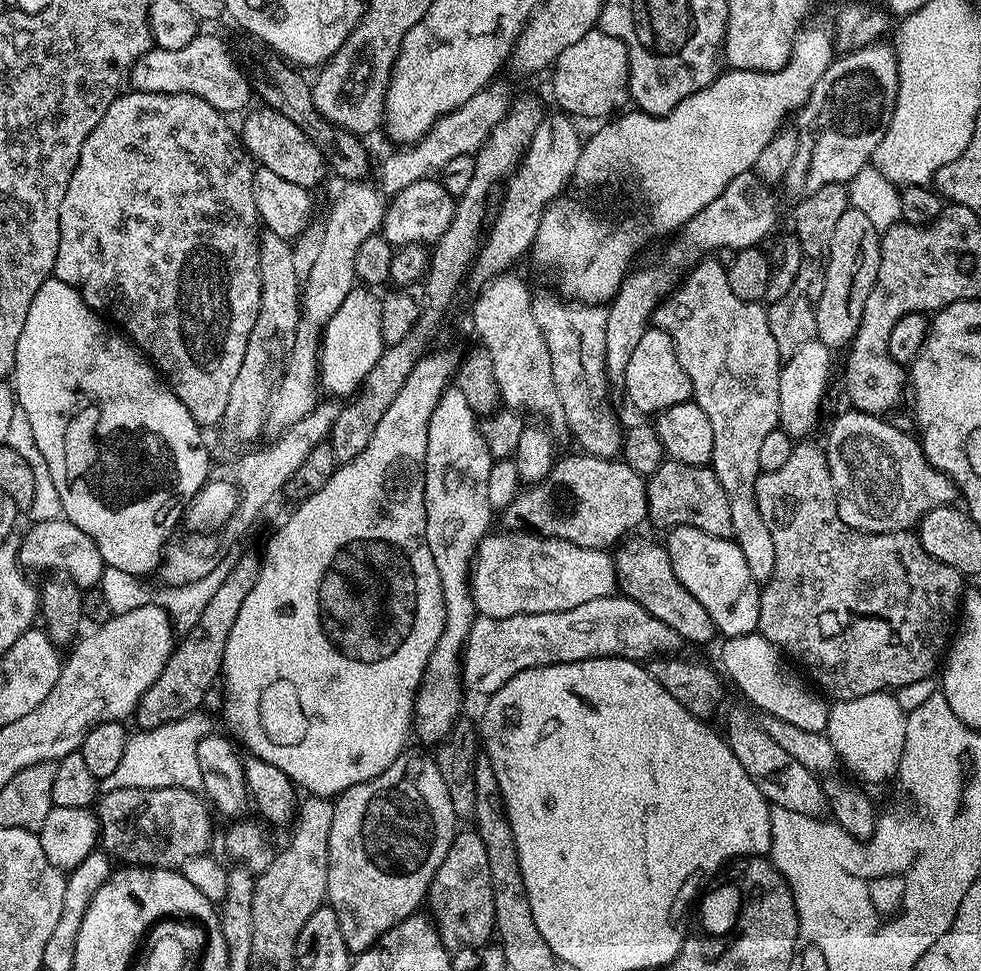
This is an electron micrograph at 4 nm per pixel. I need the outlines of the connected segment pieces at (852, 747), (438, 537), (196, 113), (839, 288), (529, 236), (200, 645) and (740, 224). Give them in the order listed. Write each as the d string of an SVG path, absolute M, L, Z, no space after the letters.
M891 691L866 694L862 698L838 700L826 712L826 735L837 757L864 780L880 784L897 775L906 742L906 709Z
M454 386L442 394L438 406L430 414L426 434L426 462L424 463L424 501L426 502L426 542L442 578L442 598L446 602L446 622L442 638L430 654L424 679L416 694L414 732L424 744L439 745L456 721L461 719L465 689L460 678L460 658L470 626L477 611L469 588L470 569L476 548L493 527L494 510L486 495L486 485L492 469L492 455L480 433L478 417L470 410L470 402Z
M125 91L102 114L102 122L90 130L70 186L66 186L66 198L62 198L60 207L60 237L56 255L55 279L66 282L80 292L82 299L101 317L107 318L113 325L121 324L123 335L127 336L149 361L158 369L161 377L170 385L182 406L190 410L190 418L201 429L219 425L222 414L226 414L226 402L230 398L230 386L242 366L242 357L246 355L246 342L250 342L250 330L260 309L260 275L258 274L258 250L260 232L258 217L254 206L254 161L244 151L237 129L228 125L229 117L219 112L210 102L194 94L168 94L166 92Z
M851 207L844 211L842 218L838 218L838 223L834 225L834 234L826 246L828 260L824 264L822 298L818 298L816 303L816 339L822 341L827 348L847 349L854 334L858 334L862 309L866 306L866 298L870 298L870 290L874 290L874 282L878 278L880 237L881 233L877 232L866 215Z
M554 112L554 115L547 115L534 132L530 146L505 185L507 188L498 214L493 217L474 258L470 270L473 289L479 290L495 276L509 271L516 260L531 251L542 214L565 191L567 180L569 183L575 175L578 156L583 148L582 136L579 136L575 124L565 113Z
M241 555L237 564L234 566L230 574L226 577L214 598L206 605L206 610L198 618L198 622L194 622L194 626L183 637L184 641L177 643L172 649L170 658L166 662L166 666L162 670L162 674L158 674L158 678L154 678L154 686L150 686L150 690L146 690L146 694L142 694L142 698L136 706L134 713L134 721L136 720L136 728L143 730L145 728L157 728L166 722L174 722L178 718L182 718L186 714L197 711L201 707L200 704L208 696L208 691L212 688L212 683L217 683L218 677L221 675L224 666L224 655L226 654L226 638L230 638L230 630L234 626L234 618L238 618L238 610L242 610L242 602L246 602L246 594L250 594L250 590L254 590L254 582L260 573L261 557Z
M755 171L738 174L738 178L734 178L734 182L730 182L726 190L710 202L710 206L698 210L698 214L679 229L677 236L680 237L665 250L664 257L657 264L640 268L637 272L636 269L629 271L607 305L604 370L613 385L623 385L626 365L630 363L642 334L646 334L652 324L656 307L676 291L682 277L699 263L701 257L715 253L712 252L715 248L755 248L764 242L760 240L771 234L776 224L776 196L771 191L775 192Z

